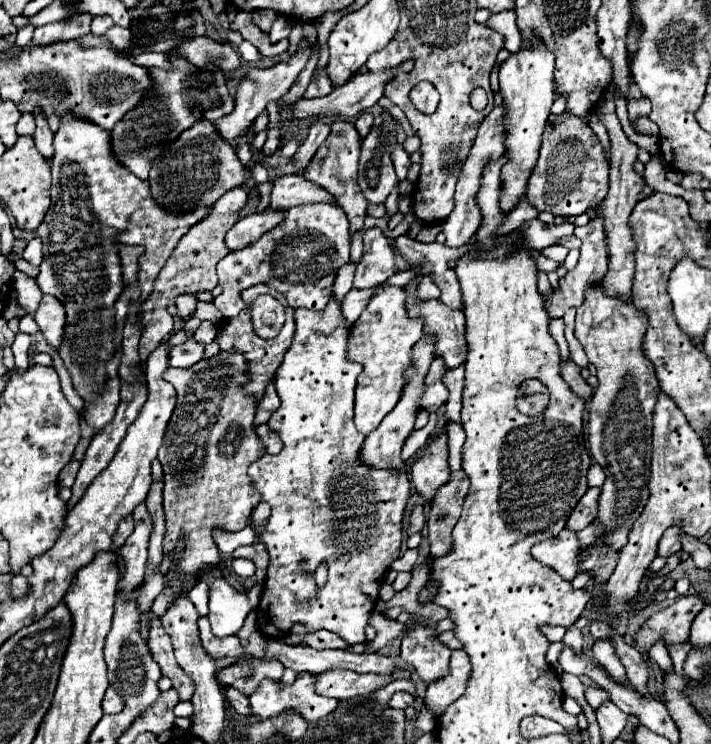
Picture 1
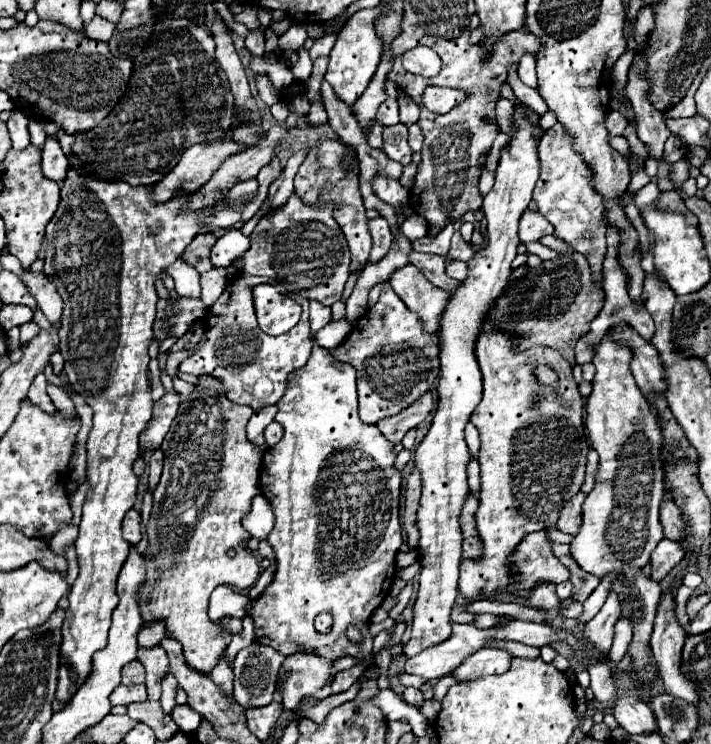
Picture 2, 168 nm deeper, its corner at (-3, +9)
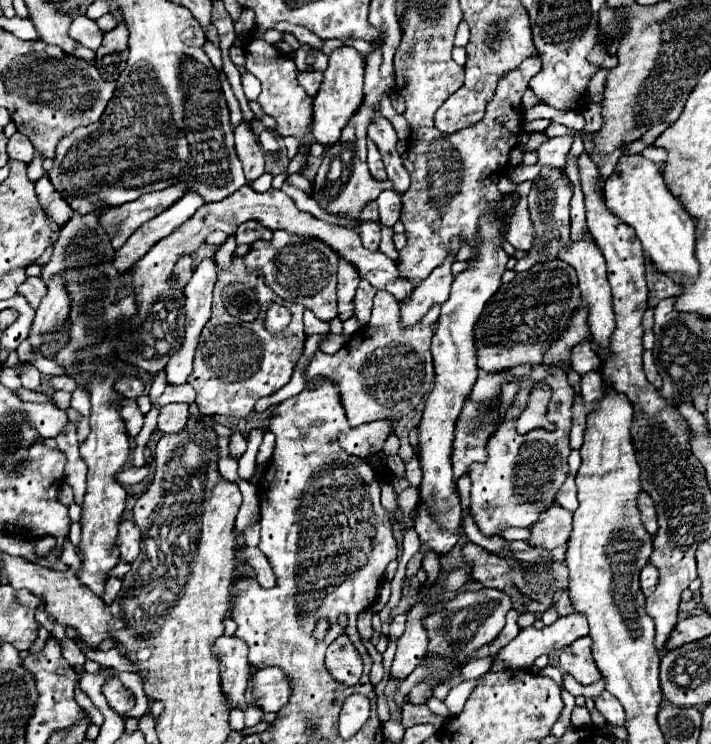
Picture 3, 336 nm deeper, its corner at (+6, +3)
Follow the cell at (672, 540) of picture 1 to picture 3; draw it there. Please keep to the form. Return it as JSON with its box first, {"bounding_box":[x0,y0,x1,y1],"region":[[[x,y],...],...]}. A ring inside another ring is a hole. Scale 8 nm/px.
{"bounding_box":[640,563,658,597],"region":[[[648,563],[648,565],[642,569],[642,573],[640,573],[642,593],[648,597],[648,595],[654,591],[656,583],[658,583],[658,569],[656,569],[652,563]]]}

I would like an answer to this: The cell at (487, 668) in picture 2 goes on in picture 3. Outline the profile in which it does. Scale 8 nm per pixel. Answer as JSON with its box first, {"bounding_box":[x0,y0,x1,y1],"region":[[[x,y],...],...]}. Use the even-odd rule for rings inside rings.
{"bounding_box":[492,613,586,669],"region":[[[572,613],[568,617],[560,617],[554,625],[540,631],[534,627],[522,629],[514,641],[510,641],[492,657],[492,661],[500,661],[504,669],[532,667],[534,659],[538,659],[540,655],[546,655],[552,649],[566,647],[586,633],[586,617]]]}

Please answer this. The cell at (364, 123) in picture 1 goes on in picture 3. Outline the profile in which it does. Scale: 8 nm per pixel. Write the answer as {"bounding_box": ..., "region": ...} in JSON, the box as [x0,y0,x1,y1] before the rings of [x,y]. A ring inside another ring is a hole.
{"bounding_box":[368,141,386,179],"region":[[[368,141],[368,167],[370,167],[370,173],[376,179],[386,179],[386,171],[384,171],[380,153],[378,153],[378,149],[376,149],[376,145],[372,141]]]}

